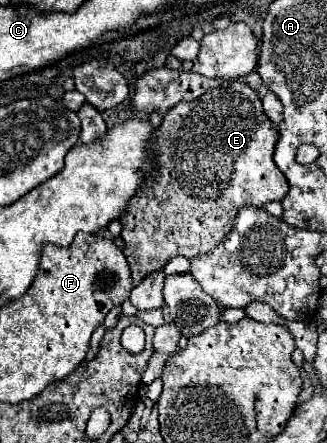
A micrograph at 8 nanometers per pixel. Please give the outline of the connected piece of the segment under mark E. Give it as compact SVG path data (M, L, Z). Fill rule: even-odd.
M231 81L225 87L211 89L191 103L177 103L163 115L161 125L151 135L149 147L157 163L139 185L139 191L129 199L127 213L121 217L121 239L125 243L123 253L133 271L133 285L151 271L163 269L175 255L193 259L195 255L211 253L211 249L231 231L239 207L263 207L269 201L285 199L289 183L273 161L277 139L277 125L273 125L265 115L261 97L243 81Z

